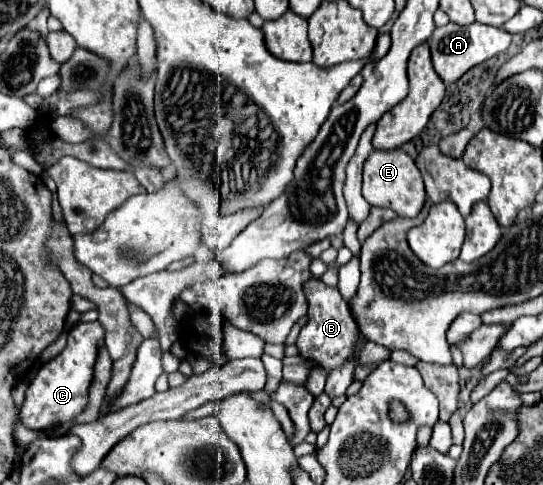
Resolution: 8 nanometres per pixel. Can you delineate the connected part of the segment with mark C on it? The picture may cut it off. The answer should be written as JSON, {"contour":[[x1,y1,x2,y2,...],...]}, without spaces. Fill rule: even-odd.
{"contour":[[98,321,78,323,70,331,66,349,56,359,48,361,28,387,28,395,24,399,22,413,20,413,22,423,28,429,42,431,58,423,70,423,86,409,88,387,92,383,94,363,102,345,104,345,104,327]]}

